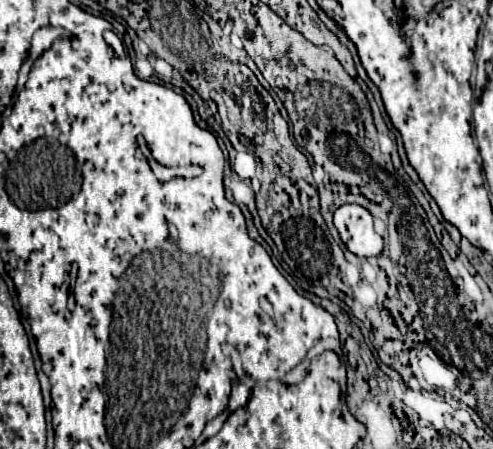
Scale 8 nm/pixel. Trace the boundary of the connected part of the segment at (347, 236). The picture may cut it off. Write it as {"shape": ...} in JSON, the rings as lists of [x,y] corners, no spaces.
{"shape":[[[344,204],[334,214],[334,224],[346,248],[358,258],[380,256],[382,236],[372,228],[372,214],[358,204]]]}

